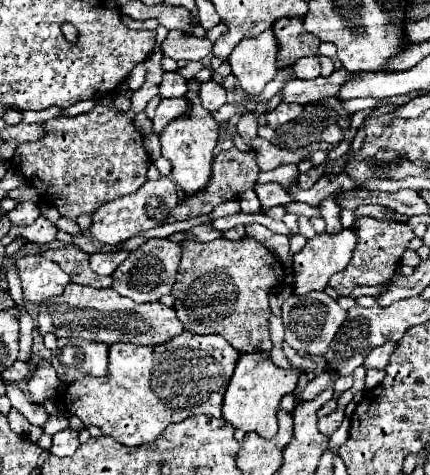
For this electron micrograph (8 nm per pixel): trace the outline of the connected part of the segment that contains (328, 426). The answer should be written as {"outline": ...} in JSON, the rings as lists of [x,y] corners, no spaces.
{"outline":[[[339,407],[339,409],[337,409],[337,411],[333,411],[331,415],[327,415],[327,417],[321,417],[321,419],[319,419],[319,431],[321,431],[323,435],[331,437],[331,435],[339,429],[341,421],[343,421],[343,409]]]}

